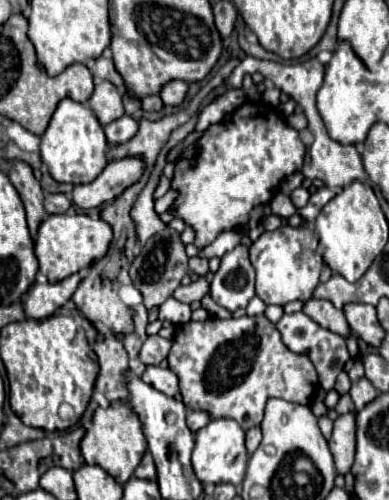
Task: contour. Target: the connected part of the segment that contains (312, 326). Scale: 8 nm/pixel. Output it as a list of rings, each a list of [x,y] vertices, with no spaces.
[[[304,312],[284,314],[284,316],[280,318],[280,322],[276,324],[276,328],[280,330],[284,344],[286,344],[292,352],[308,354],[308,356],[310,356],[310,360],[312,360],[314,366],[316,366],[316,372],[318,372],[318,378],[320,378],[320,386],[322,386],[326,392],[328,392],[328,390],[334,390],[336,378],[338,378],[338,374],[342,372],[344,364],[346,364],[348,358],[350,358],[348,348],[346,348],[346,340],[344,340],[340,334],[322,328],[322,326],[316,324],[310,316],[306,316]]]

